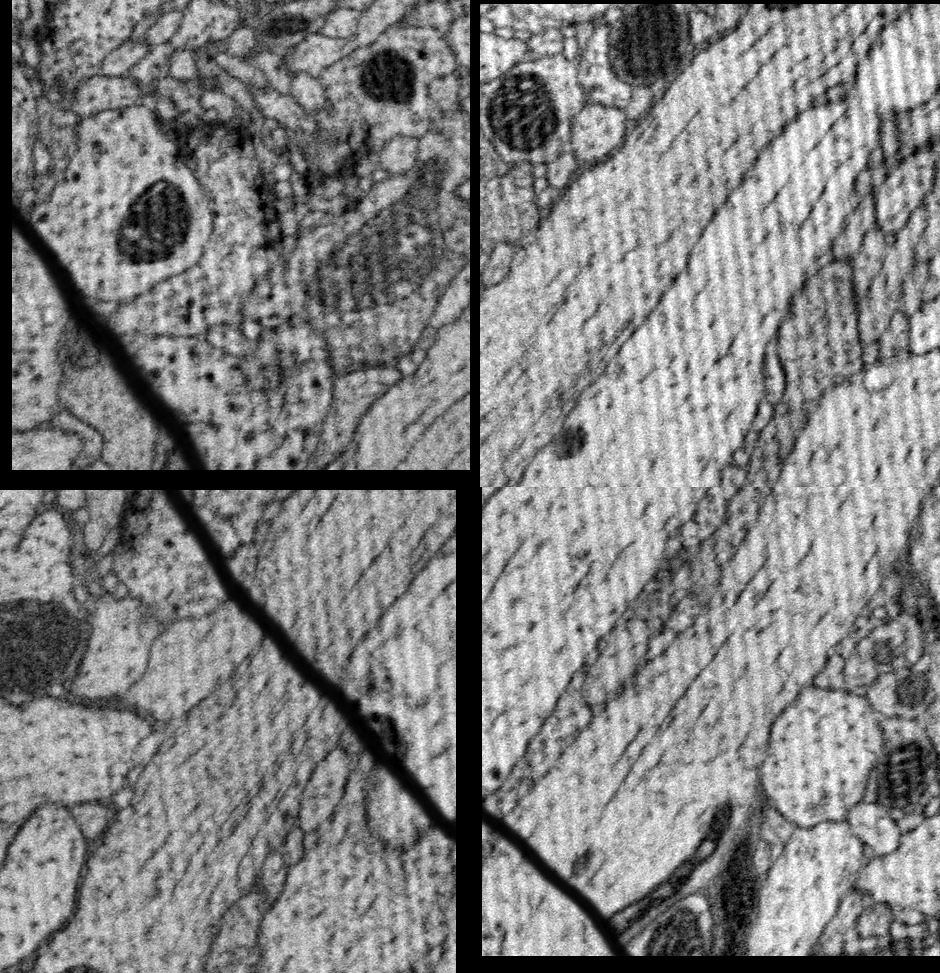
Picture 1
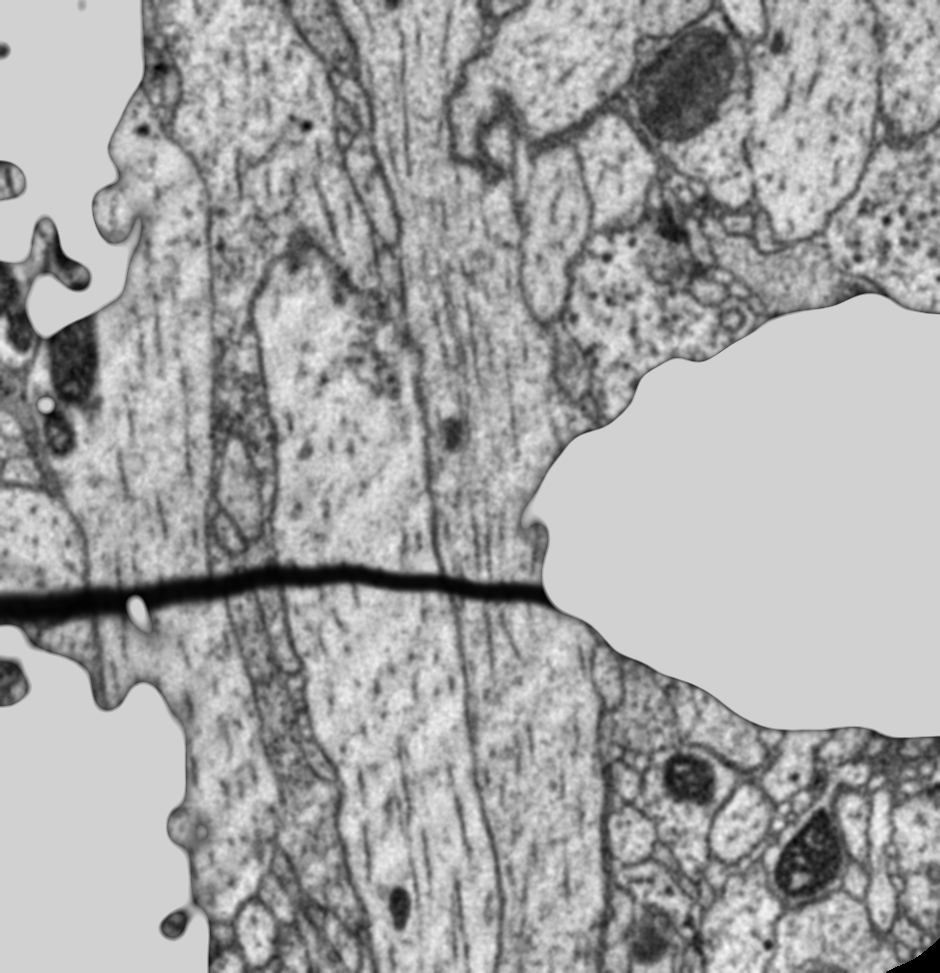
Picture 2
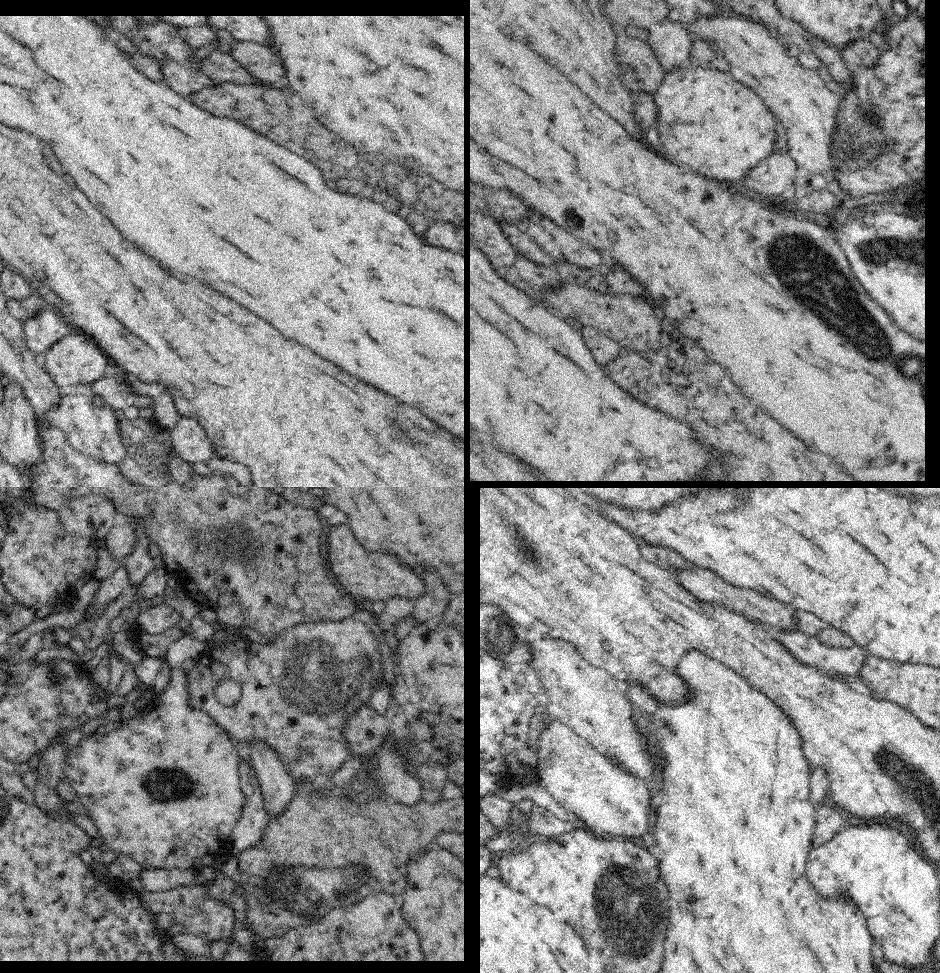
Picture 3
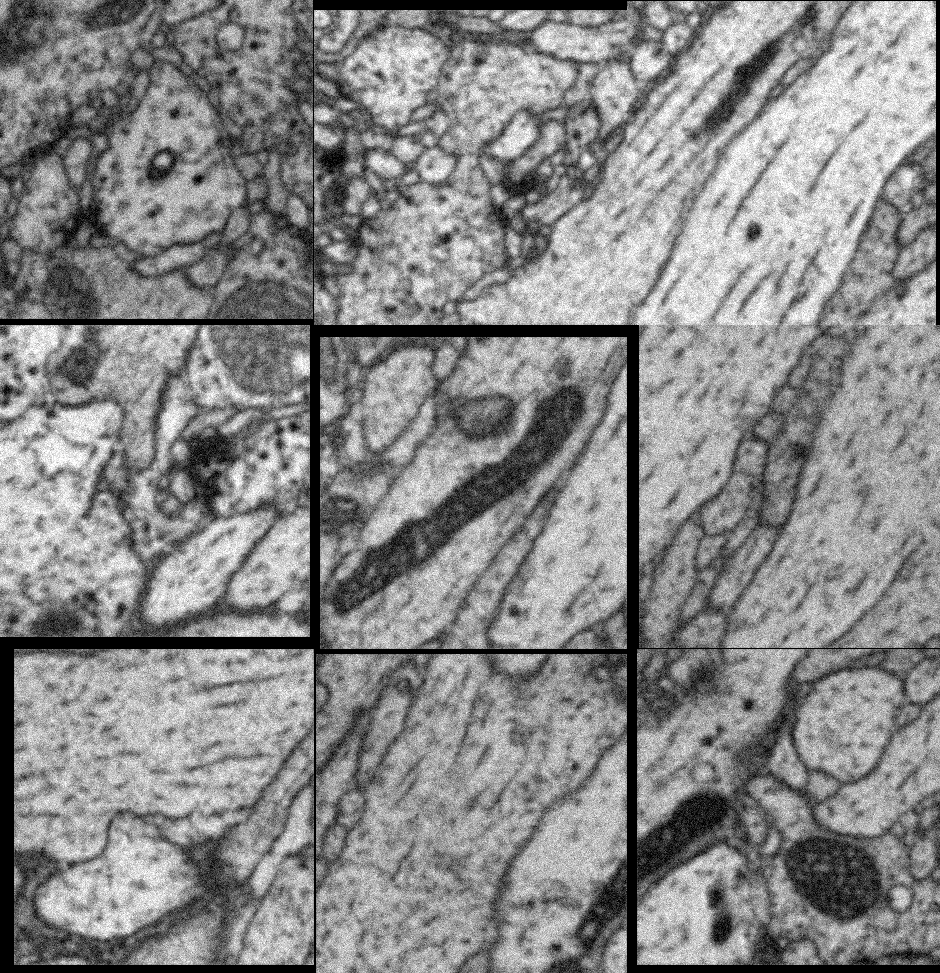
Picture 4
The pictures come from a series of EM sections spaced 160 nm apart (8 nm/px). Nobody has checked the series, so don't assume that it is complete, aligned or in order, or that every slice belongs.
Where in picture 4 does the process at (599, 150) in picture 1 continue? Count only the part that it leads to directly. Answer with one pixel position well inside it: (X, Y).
(616, 95)

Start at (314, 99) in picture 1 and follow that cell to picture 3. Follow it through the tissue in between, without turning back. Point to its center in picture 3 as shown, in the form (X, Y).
(110, 589)

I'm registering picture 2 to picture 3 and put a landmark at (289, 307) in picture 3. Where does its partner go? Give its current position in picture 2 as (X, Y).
(445, 731)

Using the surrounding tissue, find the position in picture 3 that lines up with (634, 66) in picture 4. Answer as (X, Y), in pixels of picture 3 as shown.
(44, 331)

